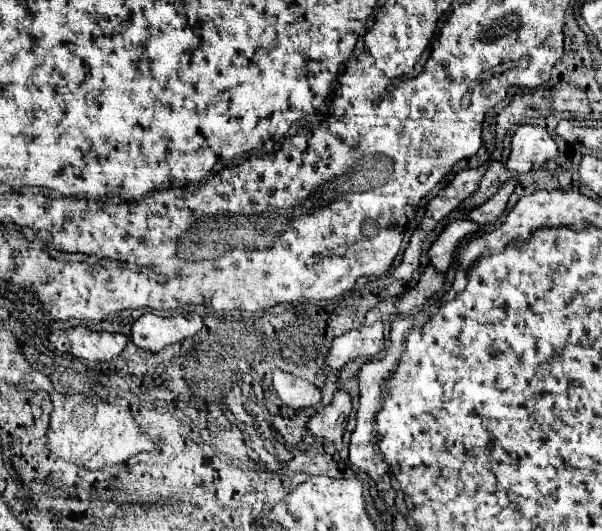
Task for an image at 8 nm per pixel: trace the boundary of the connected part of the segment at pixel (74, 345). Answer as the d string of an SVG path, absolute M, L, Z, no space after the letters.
M85 327L57 331L51 335L51 341L57 351L93 363L105 363L119 357L127 345L125 335L121 333L95 333Z

